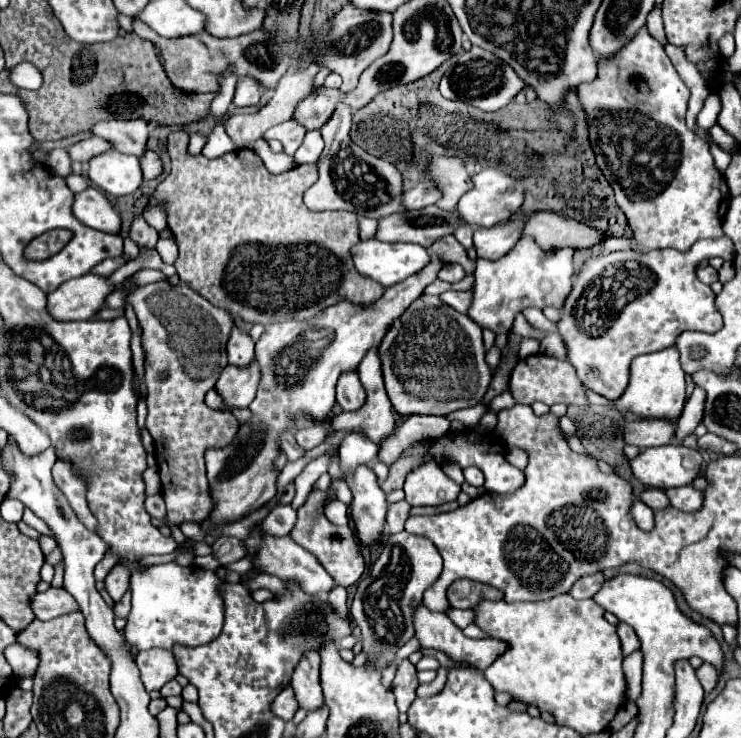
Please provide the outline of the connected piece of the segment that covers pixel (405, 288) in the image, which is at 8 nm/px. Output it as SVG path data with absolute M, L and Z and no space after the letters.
M431 255L431 261L429 261L429 265L425 265L425 269L421 269L419 273L415 273L413 277L407 277L405 281L401 281L397 285L387 287L385 293L381 295L381 299L377 299L371 305L351 305L351 303L343 301L339 305L323 309L321 313L317 313L311 319L273 323L273 325L265 327L261 339L255 343L255 347L257 347L255 359L259 361L259 367L261 367L261 381L259 381L257 397L249 405L253 419L249 425L241 427L241 431L237 433L237 437L231 445L227 445L225 449L219 449L219 451L209 449L209 485L213 491L215 509L213 509L211 517L201 523L201 527L205 531L209 531L211 527L215 527L219 523L235 521L247 511L259 509L275 495L277 471L273 471L271 465L279 453L279 445L277 445L279 431L283 431L283 429L291 431L297 411L309 411L315 421L321 421L327 417L327 413L335 405L335 385L337 385L339 375L343 371L355 369L361 363L365 353L369 349L373 349L373 345L377 345L383 339L383 335L391 327L393 319L399 317L425 291L425 287L437 279L437 273L441 271L441 267L443 267L443 259L437 255Z

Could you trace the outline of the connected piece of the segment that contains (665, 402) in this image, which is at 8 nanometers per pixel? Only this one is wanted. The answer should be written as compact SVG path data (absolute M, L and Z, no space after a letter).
M669 347L663 351L637 355L631 365L629 385L623 391L623 395L615 401L603 399L601 395L595 395L591 391L587 391L587 395L589 395L589 403L593 405L605 405L617 411L629 411L633 415L649 417L649 419L673 421L683 413L683 407L685 407L685 373L679 365L679 353L675 347Z

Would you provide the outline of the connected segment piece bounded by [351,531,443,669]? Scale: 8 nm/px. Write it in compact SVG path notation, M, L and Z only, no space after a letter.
M401 531L383 539L381 555L369 575L359 581L351 603L351 617L361 627L363 651L379 669L393 663L399 645L413 637L413 609L423 597L423 591L441 573L441 555L427 537Z

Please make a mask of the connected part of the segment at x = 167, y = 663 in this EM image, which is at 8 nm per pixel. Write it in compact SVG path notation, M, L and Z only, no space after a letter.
M149 649L137 655L137 667L141 671L141 681L145 689L151 693L161 689L167 681L175 679L177 665L171 651L165 649Z

